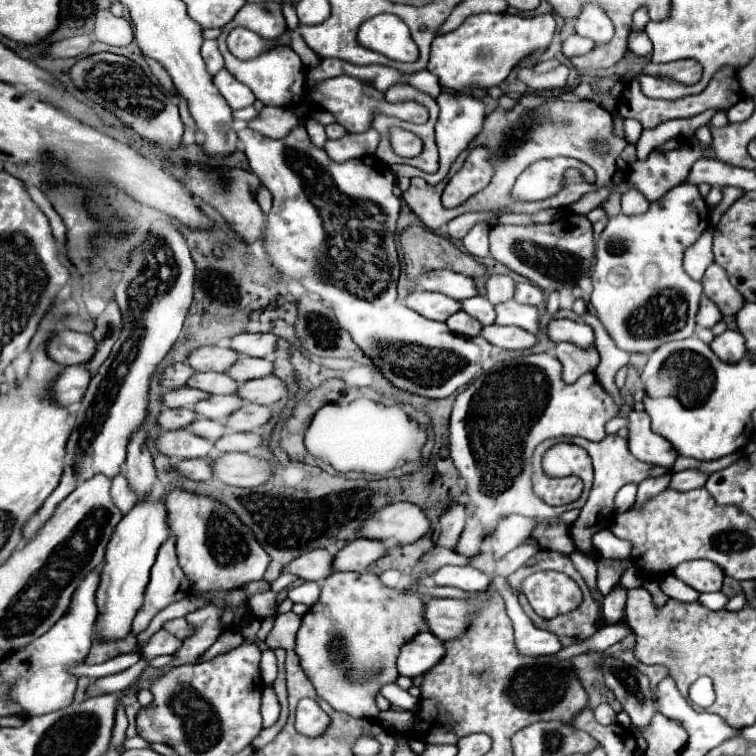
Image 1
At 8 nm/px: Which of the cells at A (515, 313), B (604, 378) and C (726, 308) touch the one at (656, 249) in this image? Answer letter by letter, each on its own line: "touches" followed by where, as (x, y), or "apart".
A: apart
B: touches (608, 334)
C: touches (702, 287)

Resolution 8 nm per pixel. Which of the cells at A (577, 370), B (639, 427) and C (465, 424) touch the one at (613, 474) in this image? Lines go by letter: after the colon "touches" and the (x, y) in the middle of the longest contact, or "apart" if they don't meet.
A: apart
B: touches (644, 461)
C: touches (584, 438)

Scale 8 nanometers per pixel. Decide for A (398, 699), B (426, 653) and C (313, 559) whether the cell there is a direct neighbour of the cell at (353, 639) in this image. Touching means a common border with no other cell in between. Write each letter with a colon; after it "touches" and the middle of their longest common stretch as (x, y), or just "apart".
A: touches (385, 684)
B: touches (402, 647)
C: touches (327, 577)

